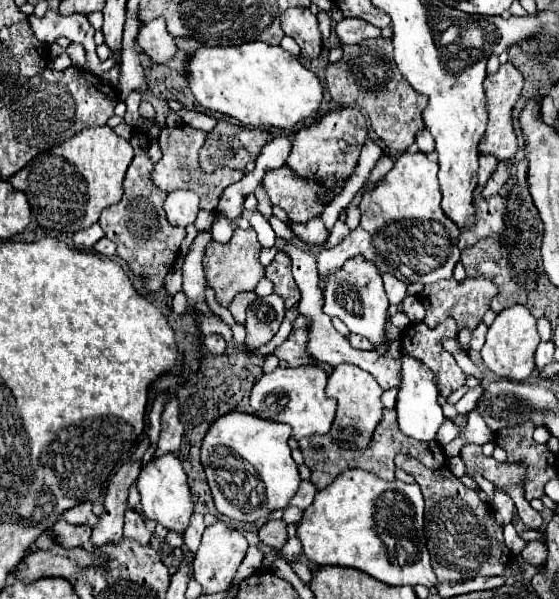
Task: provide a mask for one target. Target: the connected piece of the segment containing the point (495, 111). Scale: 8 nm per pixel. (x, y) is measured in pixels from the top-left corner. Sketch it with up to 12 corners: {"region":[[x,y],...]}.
{"region":[[510,61],[484,79],[488,127],[478,145],[516,153],[512,109],[524,77]]}

